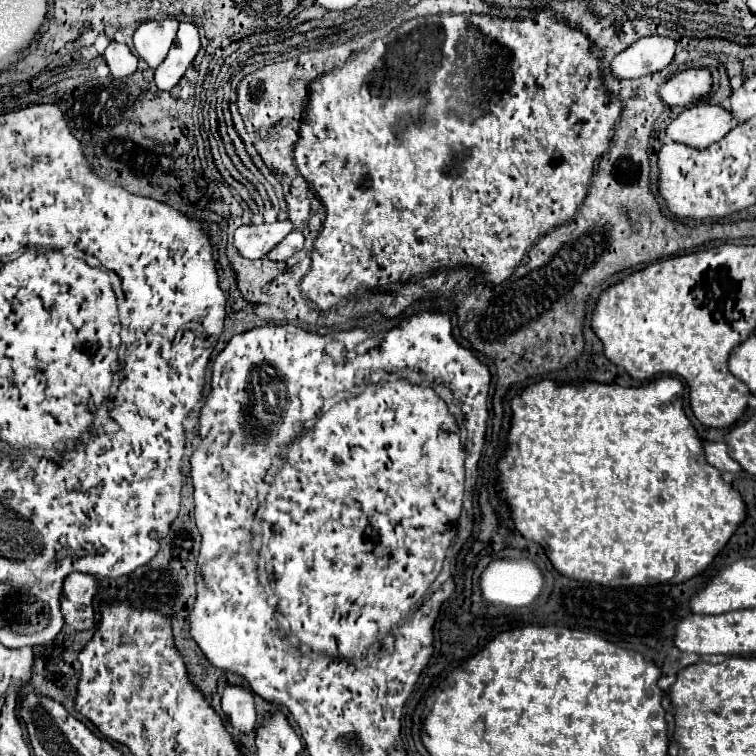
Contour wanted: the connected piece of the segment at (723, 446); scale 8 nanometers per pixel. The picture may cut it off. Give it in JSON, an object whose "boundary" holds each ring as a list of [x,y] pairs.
{"boundary":[[[704,442],[704,452],[706,452],[706,460],[720,472],[732,472],[732,474],[742,472],[742,466],[730,456],[726,442],[714,442],[714,444]]]}

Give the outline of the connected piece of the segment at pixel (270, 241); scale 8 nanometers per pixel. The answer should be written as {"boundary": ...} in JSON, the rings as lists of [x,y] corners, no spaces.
{"boundary":[[[290,220],[274,222],[274,224],[260,224],[260,226],[240,226],[234,234],[234,246],[246,260],[260,260],[266,256],[278,242],[290,234],[294,226],[290,226]]]}

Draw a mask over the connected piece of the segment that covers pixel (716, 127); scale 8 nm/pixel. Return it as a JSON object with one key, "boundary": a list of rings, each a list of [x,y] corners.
{"boundary":[[[698,104],[686,108],[676,120],[666,128],[666,138],[686,144],[690,148],[702,150],[718,140],[722,140],[732,130],[730,112],[714,104]]]}

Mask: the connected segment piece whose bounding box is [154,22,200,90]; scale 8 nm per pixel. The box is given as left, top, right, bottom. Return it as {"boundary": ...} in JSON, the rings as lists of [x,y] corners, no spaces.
{"boundary":[[[180,22],[178,36],[170,48],[170,54],[154,72],[154,82],[160,90],[172,90],[186,70],[192,66],[196,54],[200,50],[200,34],[198,28],[190,22]]]}

